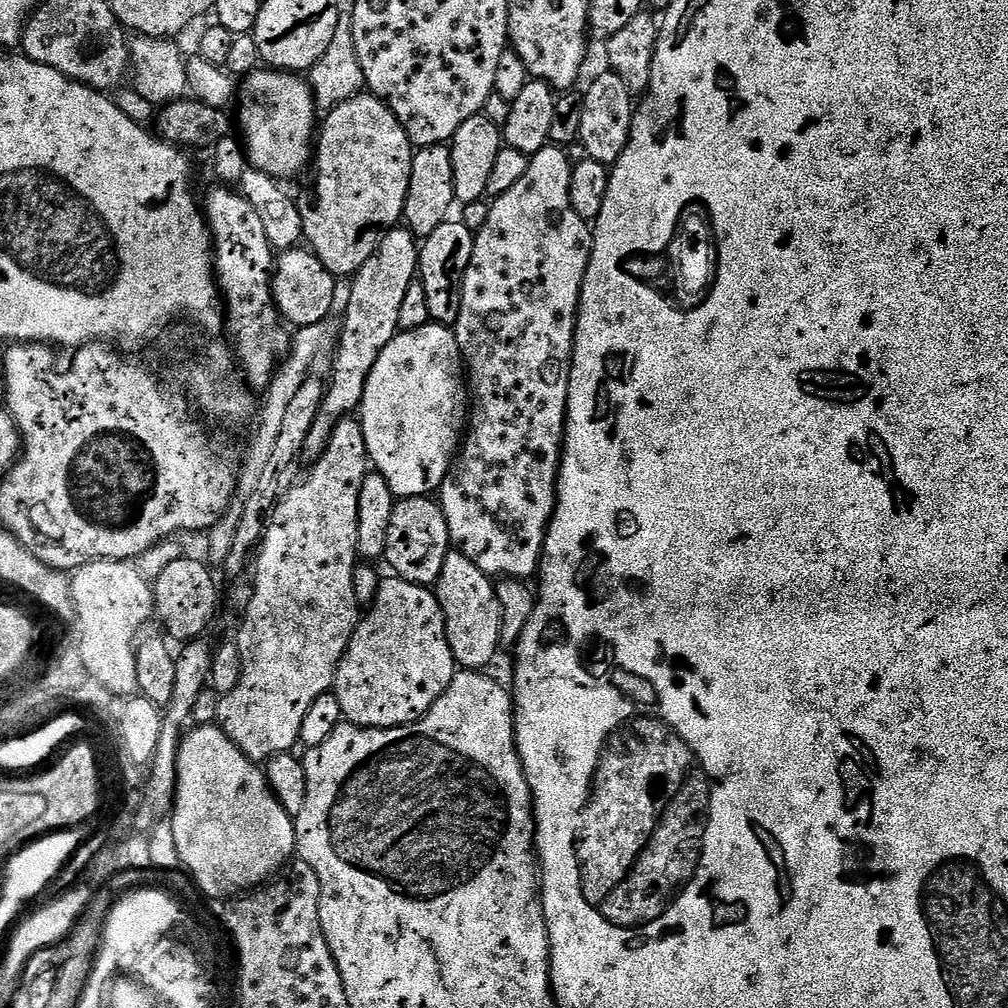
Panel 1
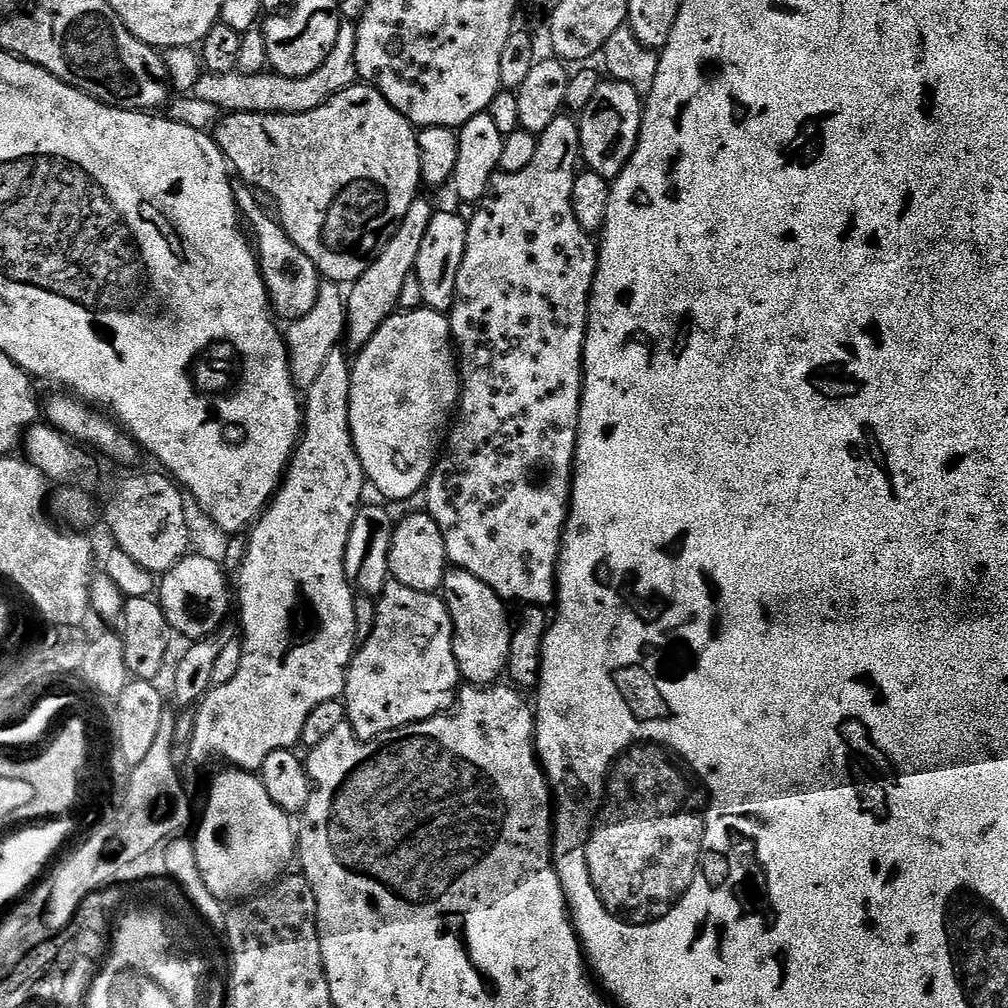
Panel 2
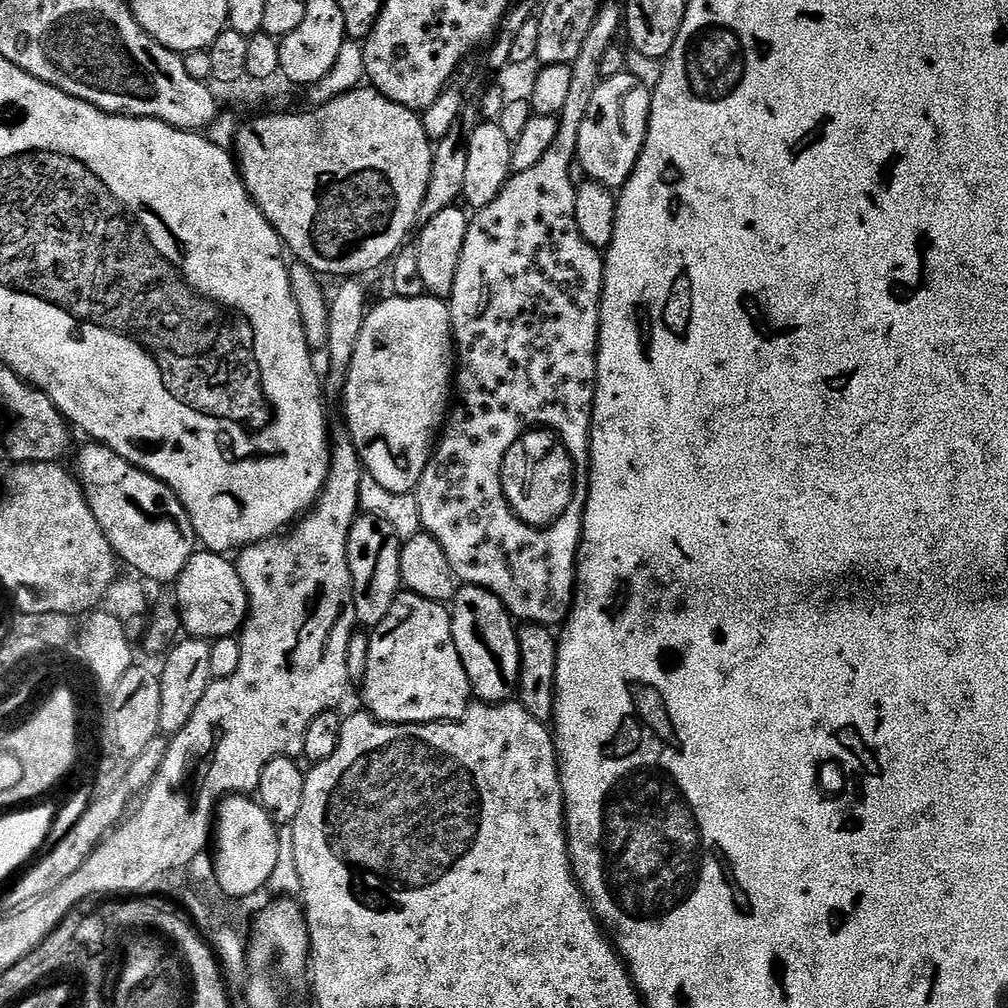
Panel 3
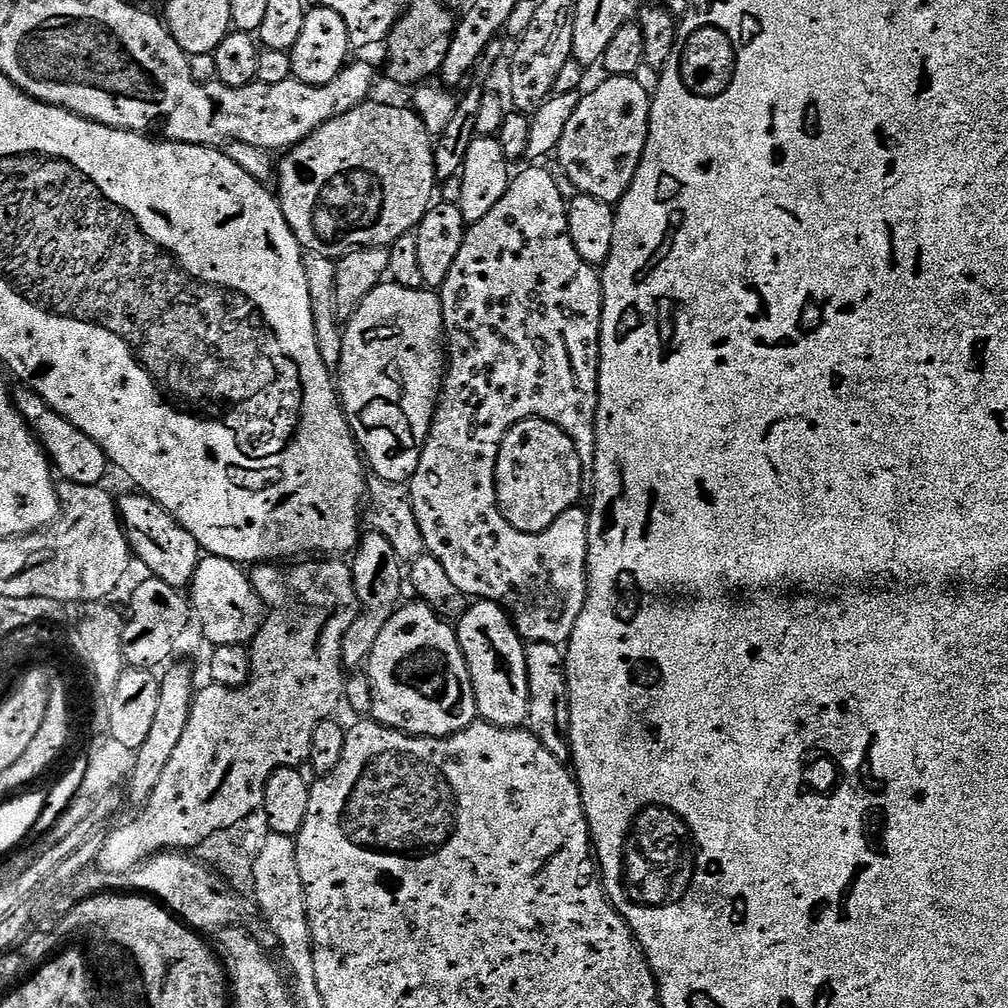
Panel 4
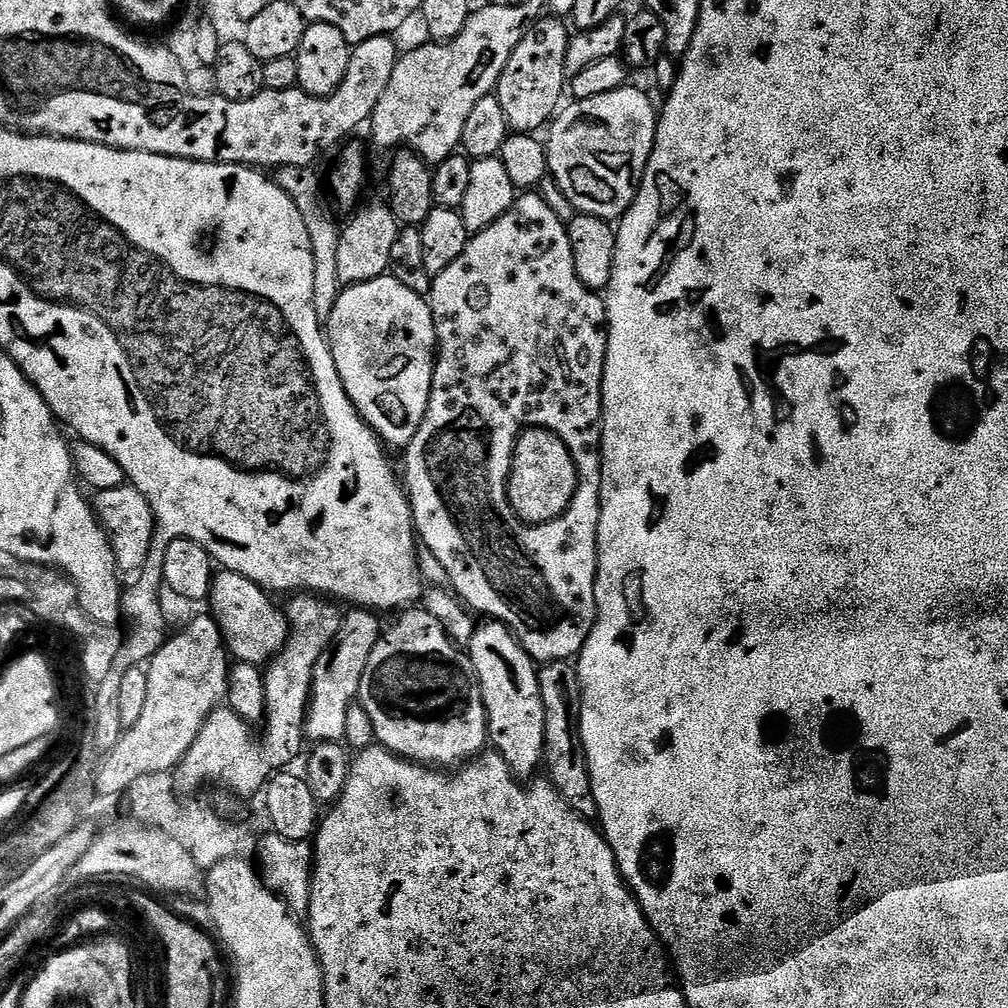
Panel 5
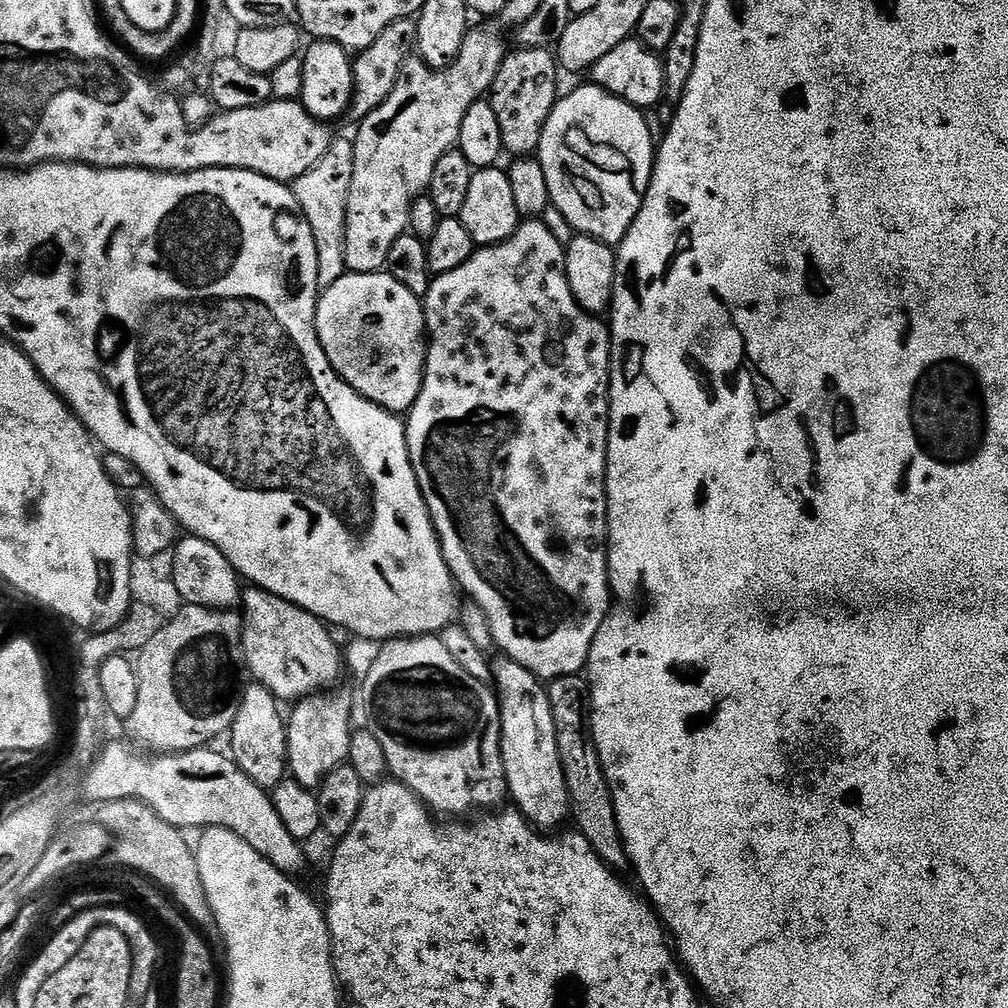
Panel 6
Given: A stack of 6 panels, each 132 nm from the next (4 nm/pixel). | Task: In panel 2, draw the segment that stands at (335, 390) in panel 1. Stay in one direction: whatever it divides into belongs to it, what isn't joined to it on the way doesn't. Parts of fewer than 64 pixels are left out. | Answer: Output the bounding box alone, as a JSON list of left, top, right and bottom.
[346,198,434,349]

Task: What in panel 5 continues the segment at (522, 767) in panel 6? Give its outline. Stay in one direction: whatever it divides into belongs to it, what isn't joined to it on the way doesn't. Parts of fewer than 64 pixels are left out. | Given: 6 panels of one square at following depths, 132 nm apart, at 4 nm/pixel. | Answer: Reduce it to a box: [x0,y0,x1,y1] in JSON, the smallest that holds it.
[466,622,544,760]

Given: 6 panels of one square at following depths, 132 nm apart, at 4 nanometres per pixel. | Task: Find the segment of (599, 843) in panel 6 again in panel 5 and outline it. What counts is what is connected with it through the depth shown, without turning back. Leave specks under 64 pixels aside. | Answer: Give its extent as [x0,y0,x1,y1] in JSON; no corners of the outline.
[538,662,592,798]

